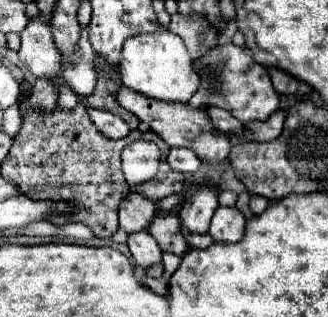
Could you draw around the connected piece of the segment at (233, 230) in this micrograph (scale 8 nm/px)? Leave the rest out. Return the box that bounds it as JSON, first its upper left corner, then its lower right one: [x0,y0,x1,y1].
[209,206,245,242]

